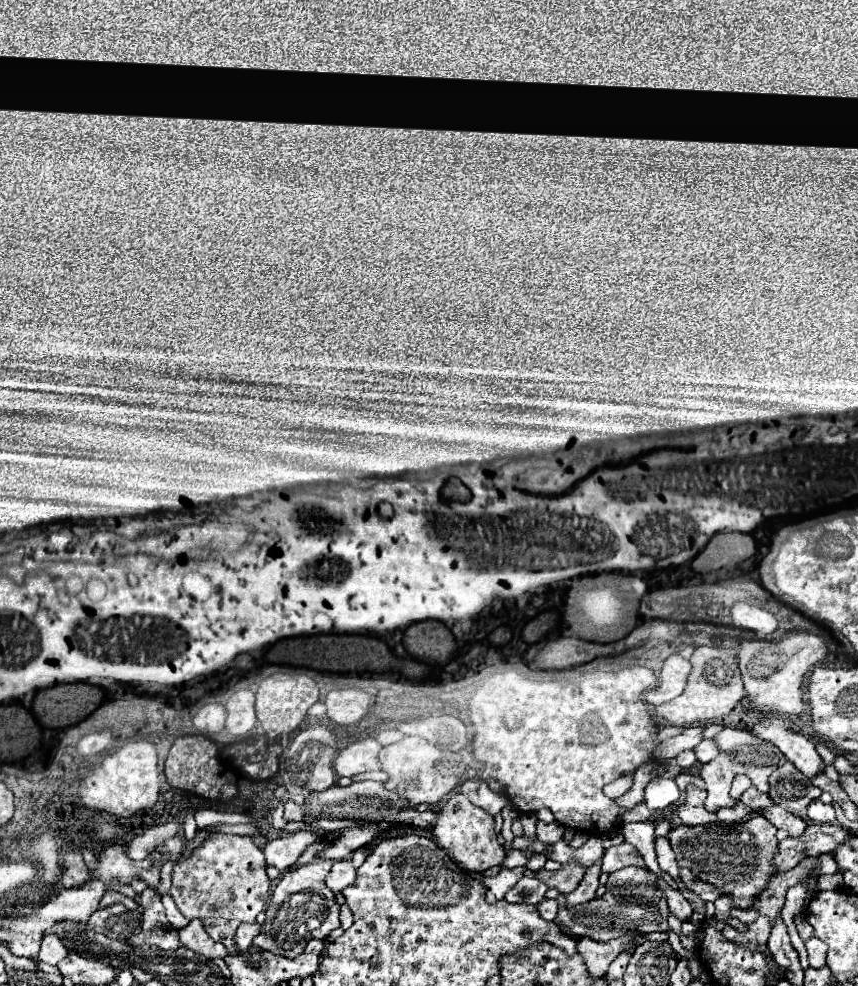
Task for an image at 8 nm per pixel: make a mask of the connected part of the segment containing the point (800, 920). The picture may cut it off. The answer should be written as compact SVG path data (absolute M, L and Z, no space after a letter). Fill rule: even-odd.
M797 915L795 917L795 925L797 925L797 931L799 931L799 935L801 935L803 941L807 941L807 939L813 937L813 927L807 923L805 915Z

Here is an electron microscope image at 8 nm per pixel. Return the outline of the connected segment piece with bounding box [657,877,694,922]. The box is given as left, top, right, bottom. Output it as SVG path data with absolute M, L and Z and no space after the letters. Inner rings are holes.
M657 877L657 885L659 885L659 887L665 891L665 895L667 895L669 910L675 914L681 922L690 921L694 910L690 903L683 897L682 893L671 887L667 887L667 883L665 883L661 877Z

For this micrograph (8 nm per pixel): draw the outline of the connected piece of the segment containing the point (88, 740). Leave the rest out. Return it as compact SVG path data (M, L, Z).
M109 729L89 733L89 735L85 735L85 737L77 743L77 751L79 751L79 755L83 755L83 757L97 755L97 753L101 753L101 751L105 751L105 749L109 747L111 739L113 739L113 733L111 733Z

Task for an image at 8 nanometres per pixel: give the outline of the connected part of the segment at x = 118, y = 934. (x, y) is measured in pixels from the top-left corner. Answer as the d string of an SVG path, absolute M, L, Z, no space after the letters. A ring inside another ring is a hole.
M115 903L95 911L89 917L89 927L111 939L129 939L141 931L141 913L137 909L129 911L125 905Z

